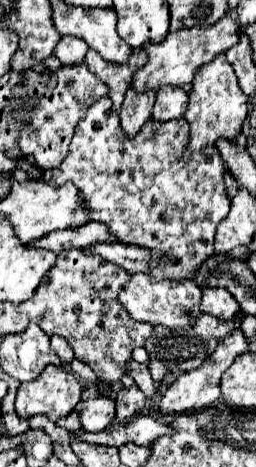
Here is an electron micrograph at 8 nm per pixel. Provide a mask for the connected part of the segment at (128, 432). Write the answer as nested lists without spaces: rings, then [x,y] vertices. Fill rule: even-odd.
[[[138,416],[128,424],[114,424],[110,430],[98,432],[98,434],[90,434],[84,432],[82,436],[70,434],[70,440],[82,440],[82,442],[90,442],[90,444],[100,444],[100,446],[124,446],[124,442],[136,442],[138,446],[150,446],[154,438],[158,436],[166,436],[172,434],[170,426],[150,418],[150,416]]]

